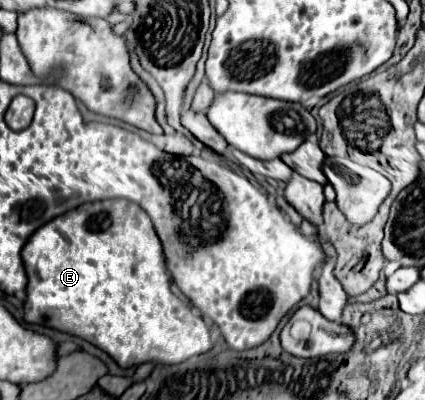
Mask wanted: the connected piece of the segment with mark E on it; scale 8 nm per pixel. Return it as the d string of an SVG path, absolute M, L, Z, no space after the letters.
M99 200L99 202L89 202L89 204L83 204L63 216L57 216L55 220L47 222L45 226L41 226L35 236L31 236L23 248L23 262L27 266L27 300L25 300L25 322L27 324L47 324L49 328L53 330L59 330L59 332L67 332L71 336L79 336L87 342L91 342L93 346L97 346L99 350L107 352L121 368L131 368L131 366L139 366L139 364L145 364L145 362L159 362L159 364L179 364L179 362L185 362L187 358L191 356L197 356L197 354L205 354L209 352L215 344L209 336L209 326L205 324L205 320L201 318L201 314L185 304L181 298L177 298L173 292L171 292L171 276L167 272L167 266L165 266L165 256L163 256L163 248L161 248L161 242L159 238L155 236L155 230L153 230L153 224L149 220L149 216L135 204L135 202L129 202L129 200Z

